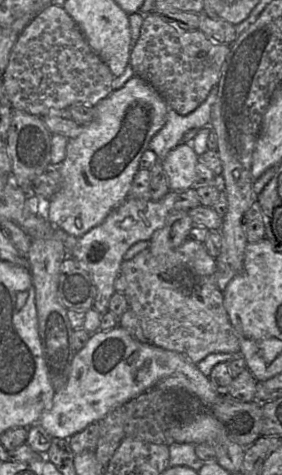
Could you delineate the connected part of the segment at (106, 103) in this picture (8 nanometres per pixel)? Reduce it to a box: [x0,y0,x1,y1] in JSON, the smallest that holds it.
[43,76,169,239]

